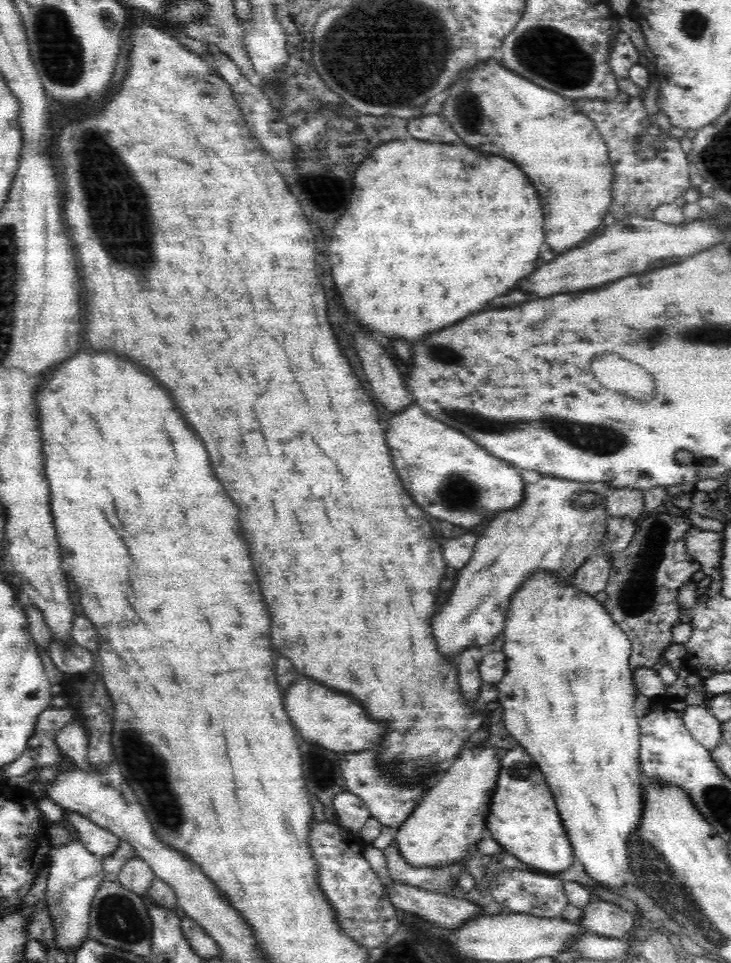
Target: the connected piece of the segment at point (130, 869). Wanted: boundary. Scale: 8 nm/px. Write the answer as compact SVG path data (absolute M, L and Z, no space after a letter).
M136 856L130 858L120 869L118 882L128 889L129 893L140 896L146 894L156 876L150 865Z

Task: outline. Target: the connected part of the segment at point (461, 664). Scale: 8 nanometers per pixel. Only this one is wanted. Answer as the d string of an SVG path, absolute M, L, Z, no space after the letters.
M478 647L466 648L458 657L457 671L460 678L460 686L464 694L470 694L470 697L478 698L480 687L483 684L481 680L479 664L484 659L486 649Z

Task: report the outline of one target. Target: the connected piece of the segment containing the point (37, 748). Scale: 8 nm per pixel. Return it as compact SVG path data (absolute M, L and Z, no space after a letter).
M48 707L36 720L33 734L29 736L28 744L34 748L34 752L24 752L15 762L4 768L4 775L8 780L11 776L22 776L28 768L46 768L52 764L62 765L62 752L58 745L54 746L56 732L60 732L70 725L75 719L75 714L68 708Z

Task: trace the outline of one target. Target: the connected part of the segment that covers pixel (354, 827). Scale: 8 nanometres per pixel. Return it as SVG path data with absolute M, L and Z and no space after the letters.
M346 790L335 796L332 805L339 816L339 824L349 832L358 832L371 817L364 801Z

